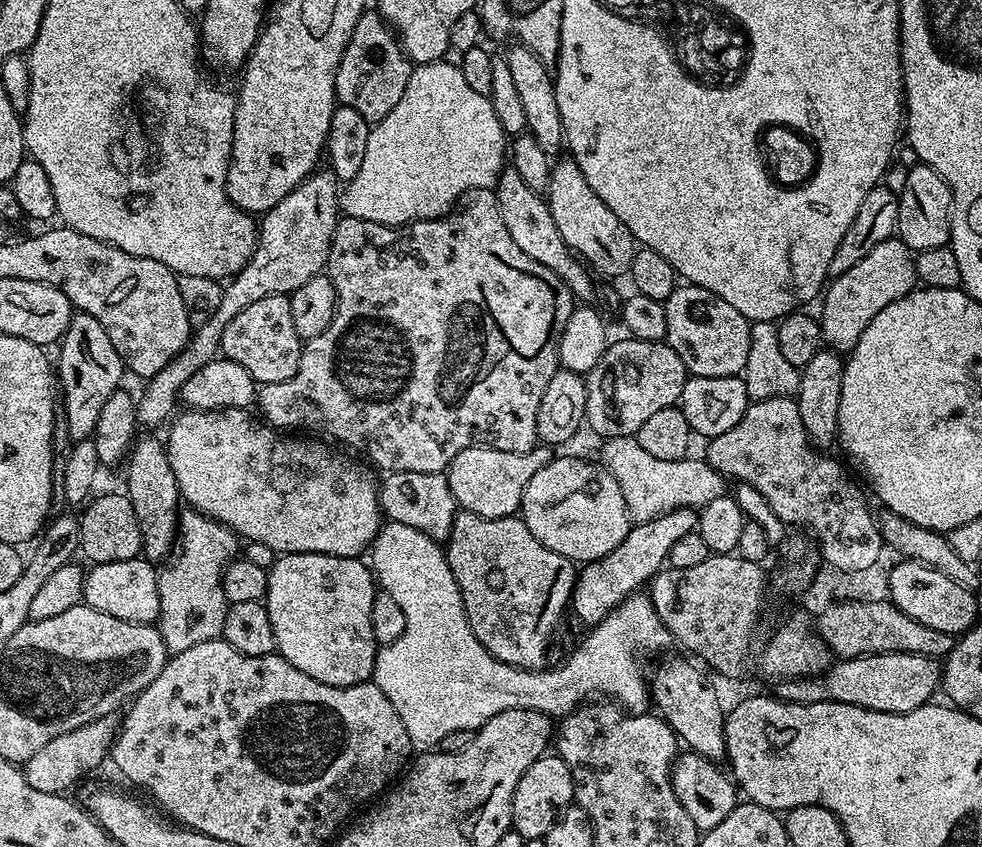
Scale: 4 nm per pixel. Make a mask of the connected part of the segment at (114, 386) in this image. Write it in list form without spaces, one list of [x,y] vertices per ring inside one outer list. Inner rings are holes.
[[[85,312],[73,315],[59,348],[58,388],[64,398],[70,434],[73,441],[86,440],[96,430],[98,414],[106,398],[110,398],[121,387],[120,379],[126,376],[126,369],[106,330],[102,330],[101,324]]]

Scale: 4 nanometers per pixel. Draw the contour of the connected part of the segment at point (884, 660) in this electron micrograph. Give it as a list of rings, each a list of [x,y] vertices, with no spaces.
[[[879,652],[869,656],[849,656],[833,663],[827,672],[817,676],[798,676],[794,680],[781,679],[774,689],[777,700],[791,704],[814,702],[842,702],[890,714],[918,710],[929,703],[942,684],[942,668],[933,657],[901,652]]]

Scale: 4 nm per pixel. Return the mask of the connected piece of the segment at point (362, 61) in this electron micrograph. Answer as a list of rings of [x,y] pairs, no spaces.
[[[365,10],[350,34],[350,42],[336,71],[337,101],[358,110],[358,114],[370,122],[386,118],[386,114],[398,106],[398,98],[402,98],[402,90],[406,90],[406,82],[410,82],[413,67],[408,55],[400,49],[388,21],[375,10]]]

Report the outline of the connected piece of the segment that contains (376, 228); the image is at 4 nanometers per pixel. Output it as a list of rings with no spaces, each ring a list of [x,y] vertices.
[[[479,188],[462,194],[456,201],[454,210],[436,220],[413,220],[411,224],[397,226],[379,224],[367,215],[341,215],[330,242],[326,274],[331,278],[336,291],[336,312],[330,326],[326,326],[326,330],[322,330],[318,338],[307,341],[301,347],[298,370],[294,370],[294,374],[286,378],[286,382],[259,385],[259,415],[271,427],[277,430],[309,428],[312,431],[309,433],[321,437],[333,436],[334,439],[365,452],[369,456],[367,459],[377,469],[384,468],[385,473],[444,472],[455,456],[473,445],[507,452],[528,452],[537,447],[538,406],[542,406],[542,394],[546,394],[550,378],[554,378],[560,368],[558,346],[562,330],[566,330],[566,322],[574,307],[574,297],[562,278],[554,274],[554,270],[530,258],[530,254],[524,253],[514,242],[514,238],[510,238],[510,233],[502,223],[502,214],[498,214],[498,198],[493,189]]]

